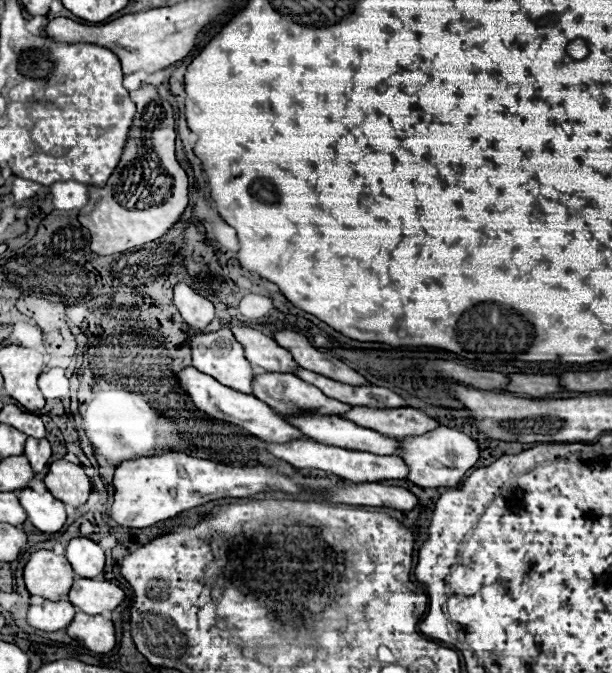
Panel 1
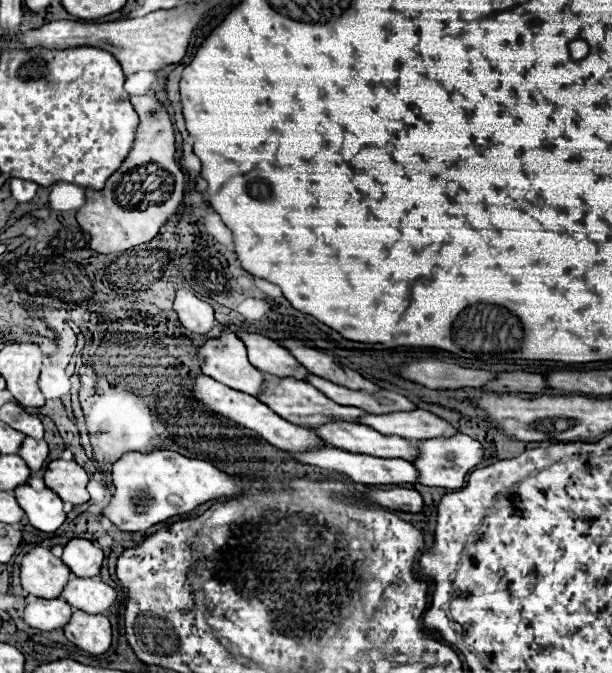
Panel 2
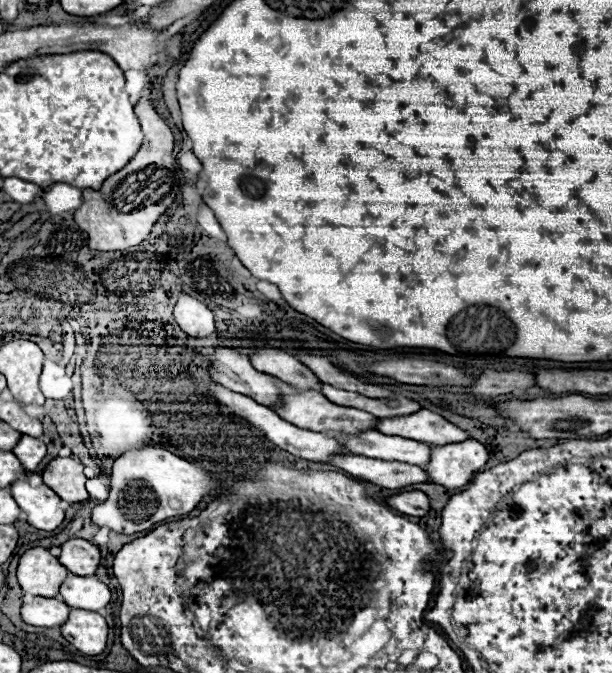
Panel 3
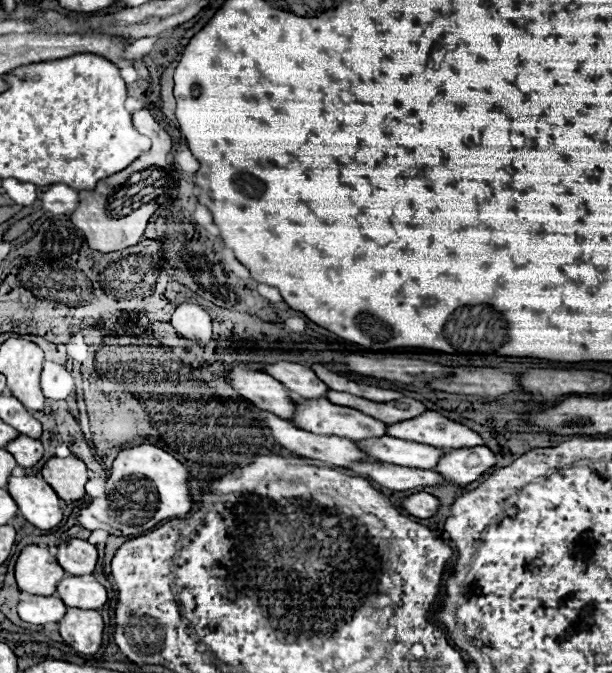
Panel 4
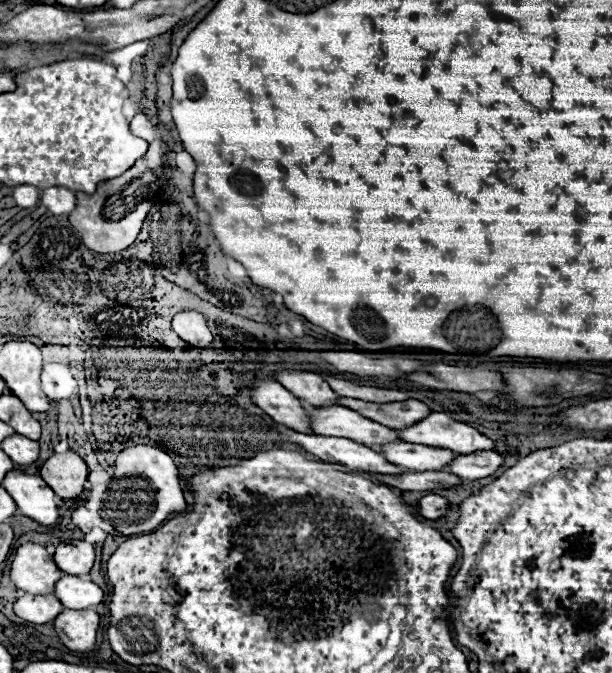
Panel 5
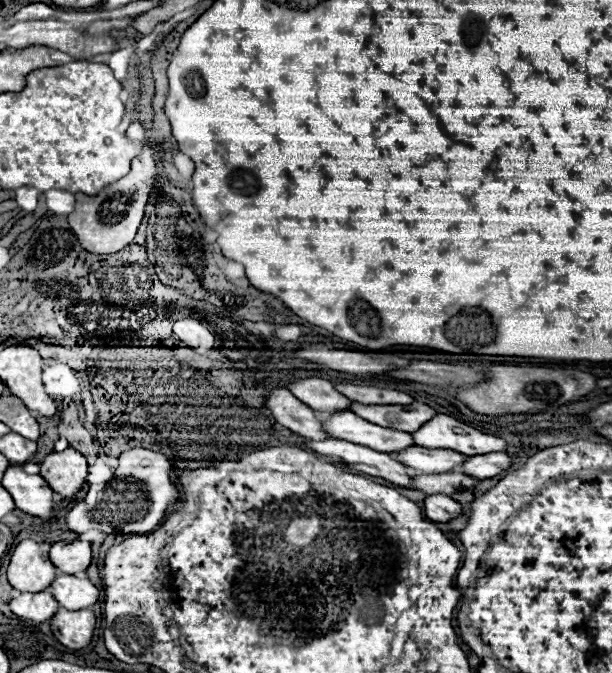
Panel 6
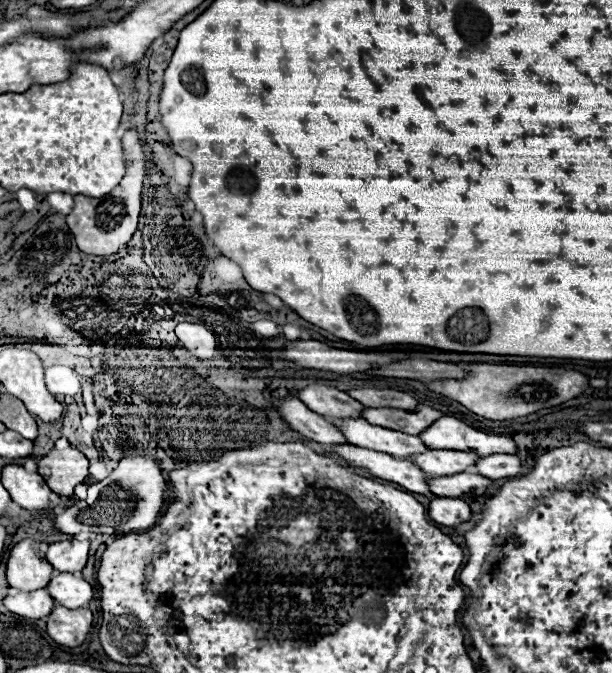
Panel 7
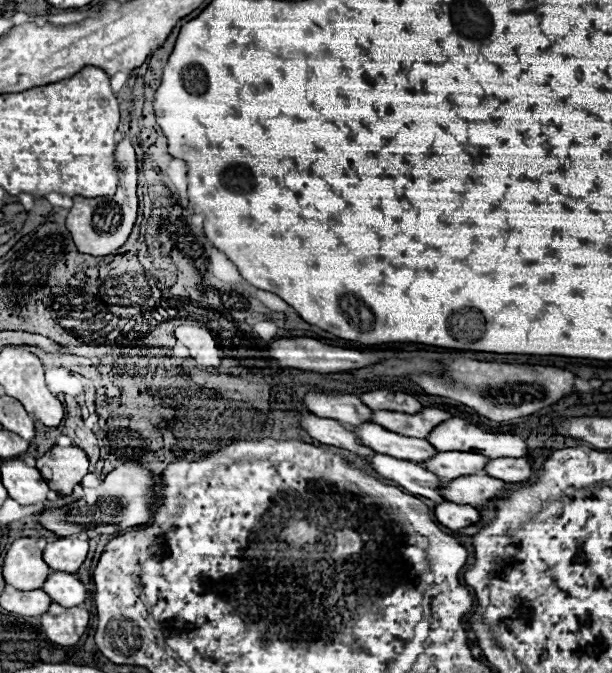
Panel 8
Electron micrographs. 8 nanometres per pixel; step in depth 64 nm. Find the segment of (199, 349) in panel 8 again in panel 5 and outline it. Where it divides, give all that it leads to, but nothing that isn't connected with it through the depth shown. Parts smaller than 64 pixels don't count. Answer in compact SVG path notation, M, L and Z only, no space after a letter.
M184 310L178 312L172 318L172 330L186 340L190 346L198 346L198 348L208 348L212 344L212 332L206 324L204 314L196 312L196 310Z

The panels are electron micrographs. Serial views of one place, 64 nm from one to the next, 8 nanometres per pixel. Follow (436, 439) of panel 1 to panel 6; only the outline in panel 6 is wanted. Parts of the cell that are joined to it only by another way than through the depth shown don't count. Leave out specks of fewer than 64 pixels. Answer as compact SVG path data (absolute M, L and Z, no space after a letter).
M490 452L490 454L468 456L468 460L458 468L458 472L464 472L466 476L476 476L478 480L486 480L508 470L510 464L512 460L506 452Z

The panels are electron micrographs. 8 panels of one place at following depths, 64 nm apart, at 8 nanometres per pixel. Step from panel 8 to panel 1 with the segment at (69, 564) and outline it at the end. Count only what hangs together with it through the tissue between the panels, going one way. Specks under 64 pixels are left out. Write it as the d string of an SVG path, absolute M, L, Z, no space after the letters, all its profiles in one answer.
M90 538L70 540L66 546L66 558L80 578L96 578L104 570L104 550Z

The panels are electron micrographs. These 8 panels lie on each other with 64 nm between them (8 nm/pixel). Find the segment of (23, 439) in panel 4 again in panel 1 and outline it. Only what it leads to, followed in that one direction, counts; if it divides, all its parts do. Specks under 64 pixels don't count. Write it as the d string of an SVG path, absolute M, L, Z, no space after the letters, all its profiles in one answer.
M46 438L44 440L26 440L24 456L30 460L30 466L32 466L34 472L42 472L44 466L46 466L46 462L52 456L50 442Z

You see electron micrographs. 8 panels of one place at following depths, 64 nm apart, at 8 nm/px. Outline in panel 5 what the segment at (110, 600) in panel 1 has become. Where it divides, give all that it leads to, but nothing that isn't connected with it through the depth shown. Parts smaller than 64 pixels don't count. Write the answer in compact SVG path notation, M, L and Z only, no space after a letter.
M64 574L56 582L56 598L62 602L64 608L70 610L86 610L96 608L104 600L104 592L98 584L88 578Z

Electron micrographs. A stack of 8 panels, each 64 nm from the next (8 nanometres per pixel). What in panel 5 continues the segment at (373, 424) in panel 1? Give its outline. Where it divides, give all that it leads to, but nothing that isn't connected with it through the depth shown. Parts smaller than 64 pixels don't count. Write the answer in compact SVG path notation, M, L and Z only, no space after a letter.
M430 412L424 420L412 424L408 428L398 428L396 434L404 442L424 444L424 446L432 446L432 448L448 448L448 450L458 452L458 454L476 452L476 450L494 450L494 442L490 438L486 438L484 434L480 434L476 428L472 428L468 424L462 424L462 422L448 418L444 412Z

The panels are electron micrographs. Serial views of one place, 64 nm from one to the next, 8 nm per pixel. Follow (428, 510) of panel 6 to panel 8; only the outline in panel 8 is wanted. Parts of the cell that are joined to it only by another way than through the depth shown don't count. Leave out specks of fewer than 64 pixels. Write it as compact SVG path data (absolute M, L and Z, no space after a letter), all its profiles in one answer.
M448 500L434 506L434 516L442 526L446 526L450 530L460 530L464 526L472 526L480 518L476 508L466 506L466 504L448 502Z

